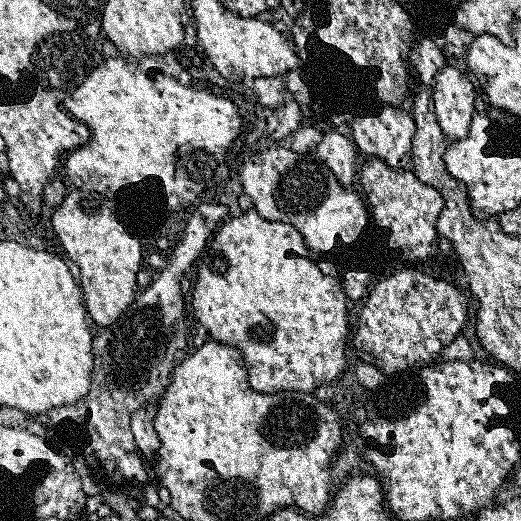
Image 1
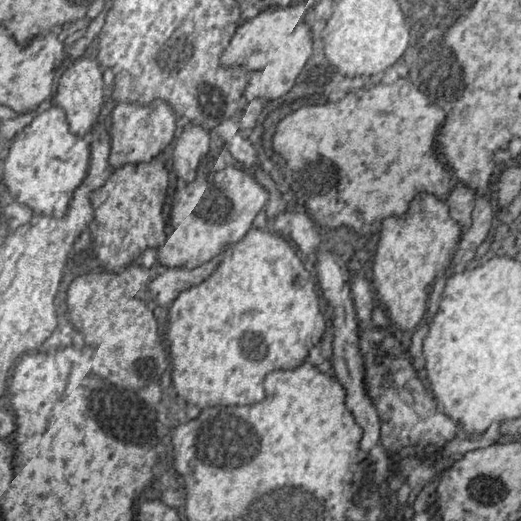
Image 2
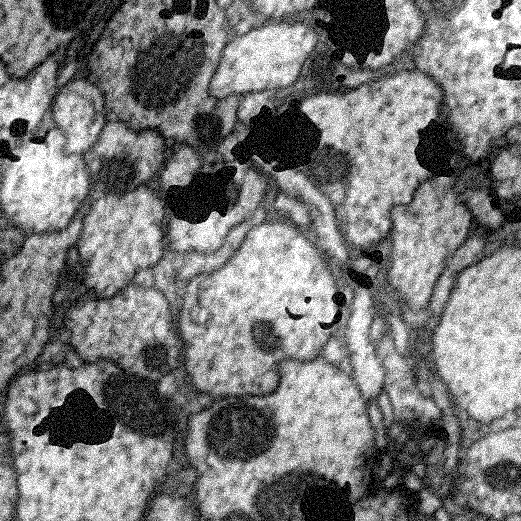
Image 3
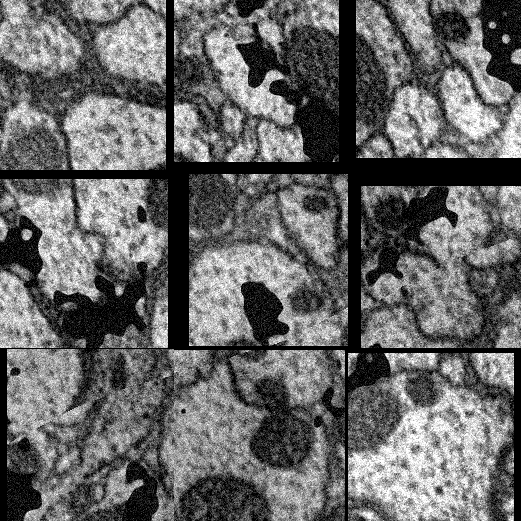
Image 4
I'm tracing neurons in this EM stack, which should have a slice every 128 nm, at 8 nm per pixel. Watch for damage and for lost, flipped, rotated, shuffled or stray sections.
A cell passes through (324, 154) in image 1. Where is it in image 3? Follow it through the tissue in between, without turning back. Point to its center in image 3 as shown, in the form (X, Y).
(183, 166)

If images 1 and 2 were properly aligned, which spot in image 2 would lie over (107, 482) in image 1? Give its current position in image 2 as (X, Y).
(404, 495)

